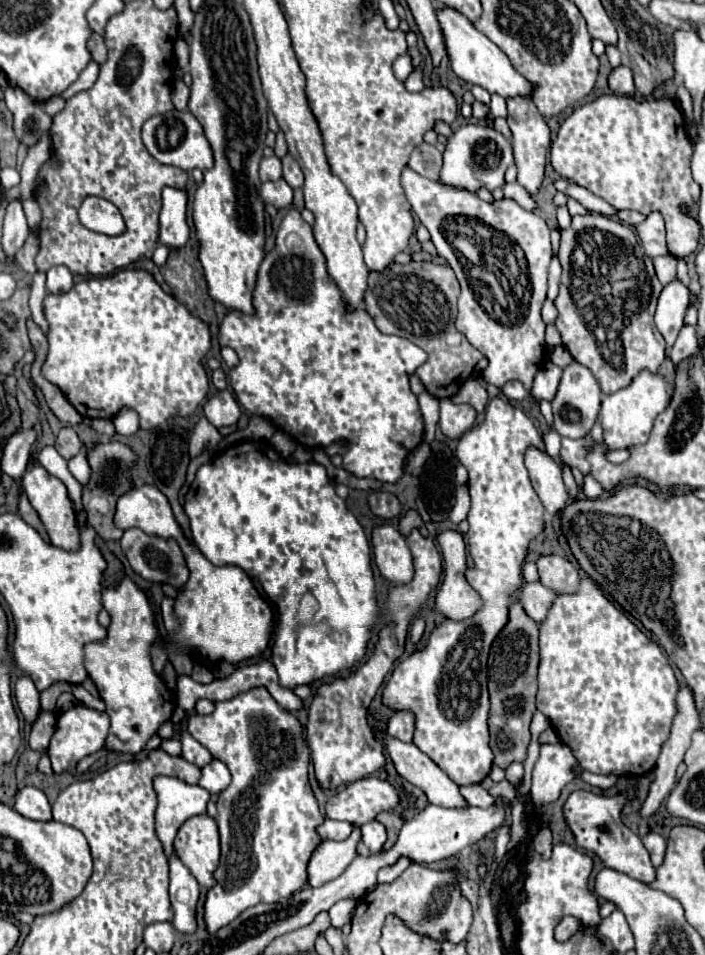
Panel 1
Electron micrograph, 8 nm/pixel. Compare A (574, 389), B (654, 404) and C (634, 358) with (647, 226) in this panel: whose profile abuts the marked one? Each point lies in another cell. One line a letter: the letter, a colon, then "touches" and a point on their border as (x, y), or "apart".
A: apart
B: apart
C: touches (641, 244)

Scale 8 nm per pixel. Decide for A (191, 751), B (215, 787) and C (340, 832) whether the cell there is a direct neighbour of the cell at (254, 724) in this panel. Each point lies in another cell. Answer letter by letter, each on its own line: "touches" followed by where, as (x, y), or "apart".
A: touches (199, 742)
B: touches (228, 770)
C: touches (317, 829)

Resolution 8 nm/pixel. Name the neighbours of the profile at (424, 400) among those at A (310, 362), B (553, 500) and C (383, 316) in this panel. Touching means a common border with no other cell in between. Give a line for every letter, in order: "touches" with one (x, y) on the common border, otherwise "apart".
A: touches (422, 416)
B: apart
C: touches (432, 395)

